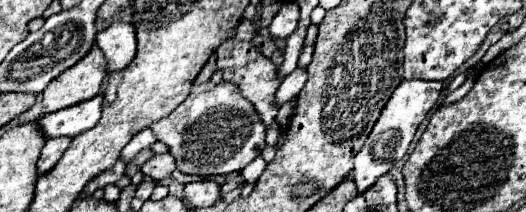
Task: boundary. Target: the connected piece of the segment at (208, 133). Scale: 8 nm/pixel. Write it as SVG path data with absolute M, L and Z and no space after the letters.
M206 82L194 86L188 98L178 104L174 112L154 122L150 128L160 142L168 144L178 170L184 174L218 176L240 172L266 146L266 126L260 122L254 106L240 96L232 82Z

